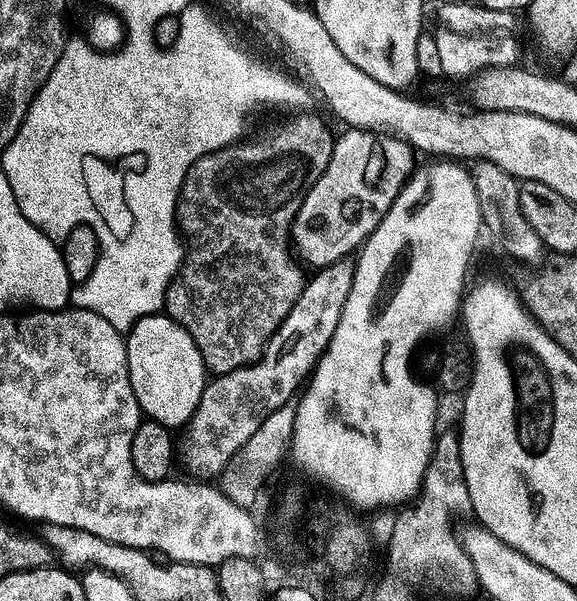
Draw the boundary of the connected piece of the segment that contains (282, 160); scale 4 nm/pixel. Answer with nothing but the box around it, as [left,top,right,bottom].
[166,119,333,377]

